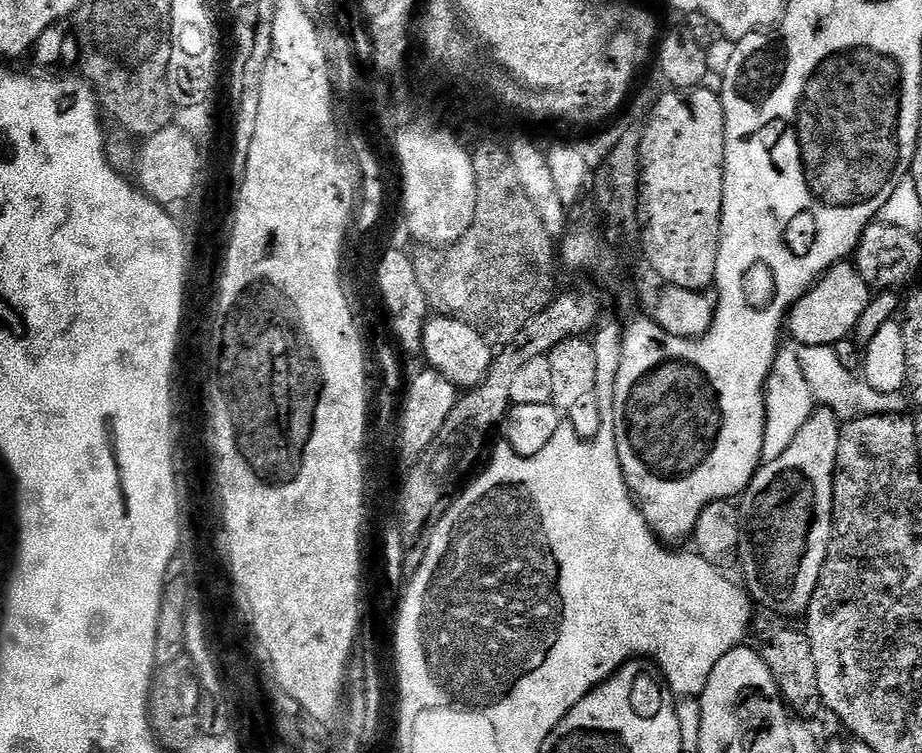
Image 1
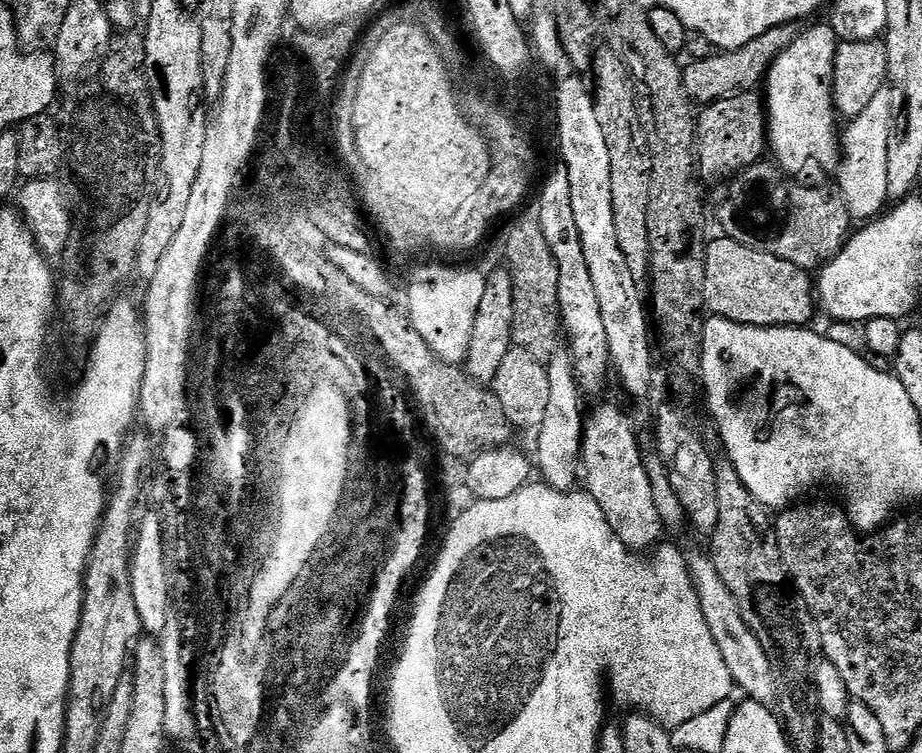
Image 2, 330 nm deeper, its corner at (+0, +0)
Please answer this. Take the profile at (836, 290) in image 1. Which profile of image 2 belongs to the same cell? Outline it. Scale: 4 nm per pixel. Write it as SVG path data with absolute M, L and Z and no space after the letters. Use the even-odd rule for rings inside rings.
M727 238L719 239L713 244L711 241L704 250L704 307L713 317L755 328L802 328L813 323L812 311L817 311L818 304L814 299L813 277L805 269L794 266L794 262L774 258L774 254L747 248Z

